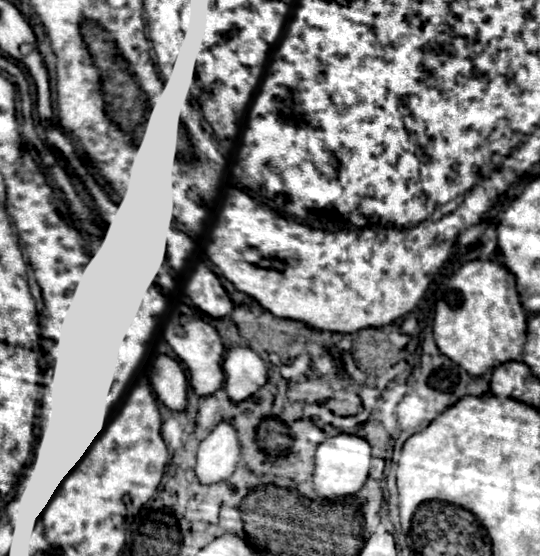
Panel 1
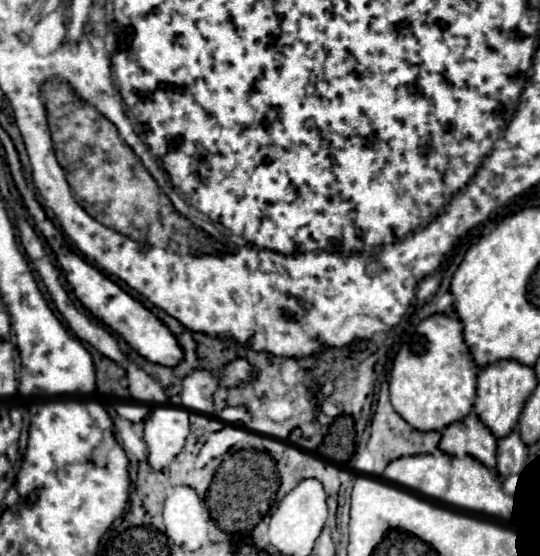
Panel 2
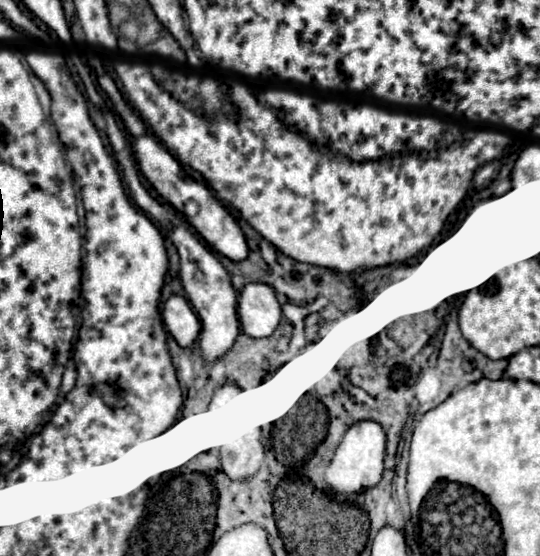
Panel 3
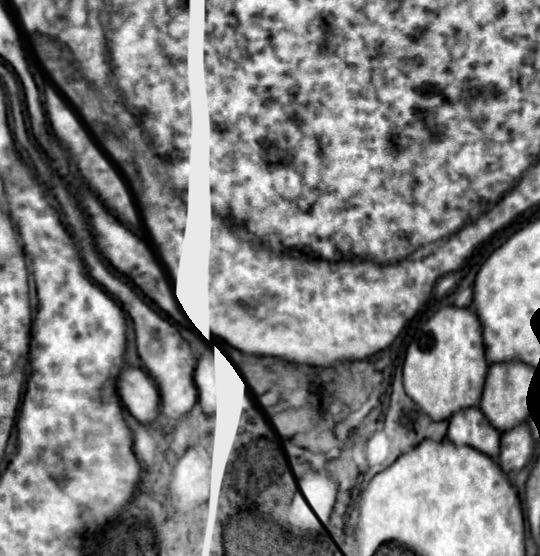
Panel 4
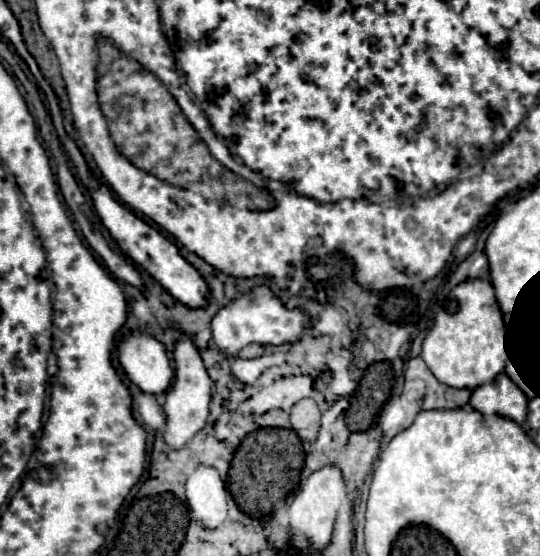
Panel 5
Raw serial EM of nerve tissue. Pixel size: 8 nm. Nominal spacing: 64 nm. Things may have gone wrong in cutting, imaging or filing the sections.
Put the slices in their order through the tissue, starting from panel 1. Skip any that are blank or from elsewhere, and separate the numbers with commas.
1, 4, 3, 2, 5

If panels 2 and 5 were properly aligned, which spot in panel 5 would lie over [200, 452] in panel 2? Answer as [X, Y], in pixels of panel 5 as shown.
[224, 425]

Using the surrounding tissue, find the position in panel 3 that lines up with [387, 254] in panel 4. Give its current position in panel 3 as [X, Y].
[429, 148]

